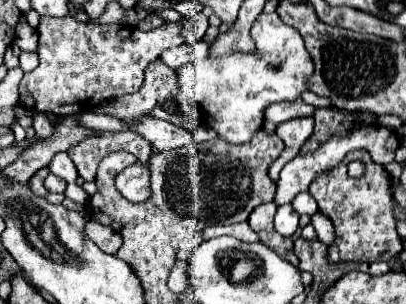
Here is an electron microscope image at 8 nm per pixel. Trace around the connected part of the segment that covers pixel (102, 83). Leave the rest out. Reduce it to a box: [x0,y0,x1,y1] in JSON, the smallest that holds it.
[18,16,184,116]

